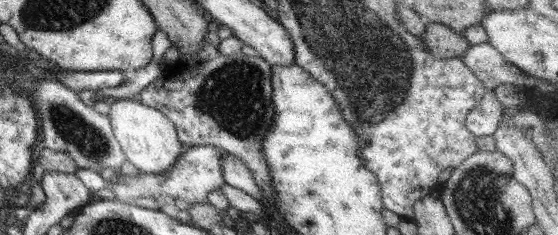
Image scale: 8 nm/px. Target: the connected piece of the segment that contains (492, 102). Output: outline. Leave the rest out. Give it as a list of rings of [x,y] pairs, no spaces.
[[[486,89],[483,98],[467,115],[464,125],[476,137],[493,136],[502,121],[504,110],[505,107],[497,99],[494,90]]]

